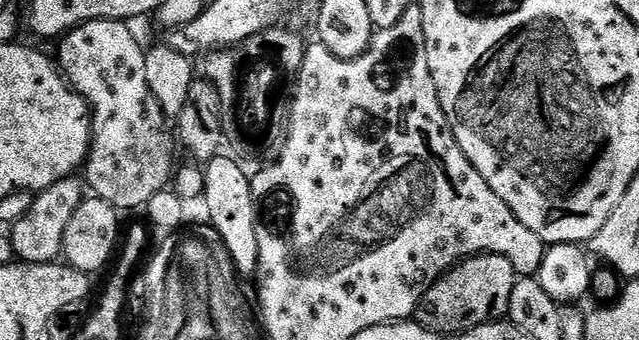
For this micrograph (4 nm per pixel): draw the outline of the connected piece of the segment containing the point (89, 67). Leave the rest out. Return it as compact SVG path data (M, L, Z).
M85 20L58 41L57 63L68 84L91 109L91 150L85 161L87 184L98 199L109 202L116 210L142 209L153 194L164 191L172 183L176 167L173 132L167 129L169 118L149 86L145 66L147 53L144 45L139 45L138 38L131 33L131 27L122 20Z

